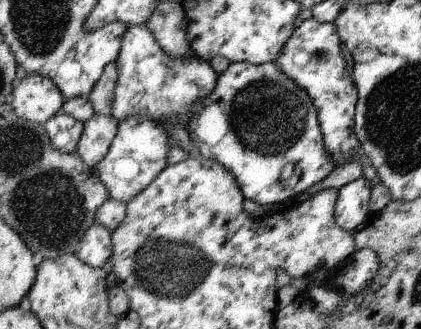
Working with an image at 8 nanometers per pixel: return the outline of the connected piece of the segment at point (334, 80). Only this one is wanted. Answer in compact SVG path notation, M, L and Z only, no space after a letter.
M306 19L296 25L291 37L282 46L274 62L279 69L292 80L298 83L312 98L317 110L322 134L324 134L324 144L328 151L334 155L334 160L338 165L345 165L352 161L361 152L361 144L358 135L355 133L355 105L358 102L358 87L352 84L352 79L346 62L340 52L340 38L336 34L336 28L332 23L320 23L316 19Z

